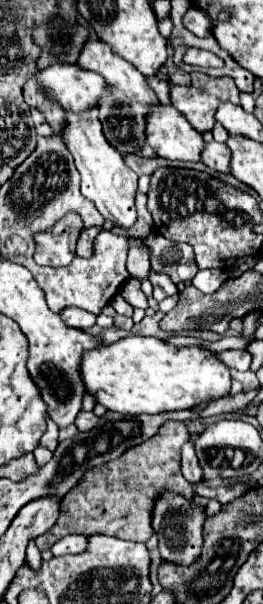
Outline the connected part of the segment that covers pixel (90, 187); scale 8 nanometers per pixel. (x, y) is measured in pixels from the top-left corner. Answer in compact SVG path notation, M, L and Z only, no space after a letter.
M92 108L90 112L72 114L68 112L64 118L64 128L60 132L66 148L74 156L74 164L82 176L82 194L96 204L100 214L106 220L112 220L120 228L134 226L136 220L136 182L138 176L124 164L122 154L110 146L102 134L102 124L98 120L98 108Z

